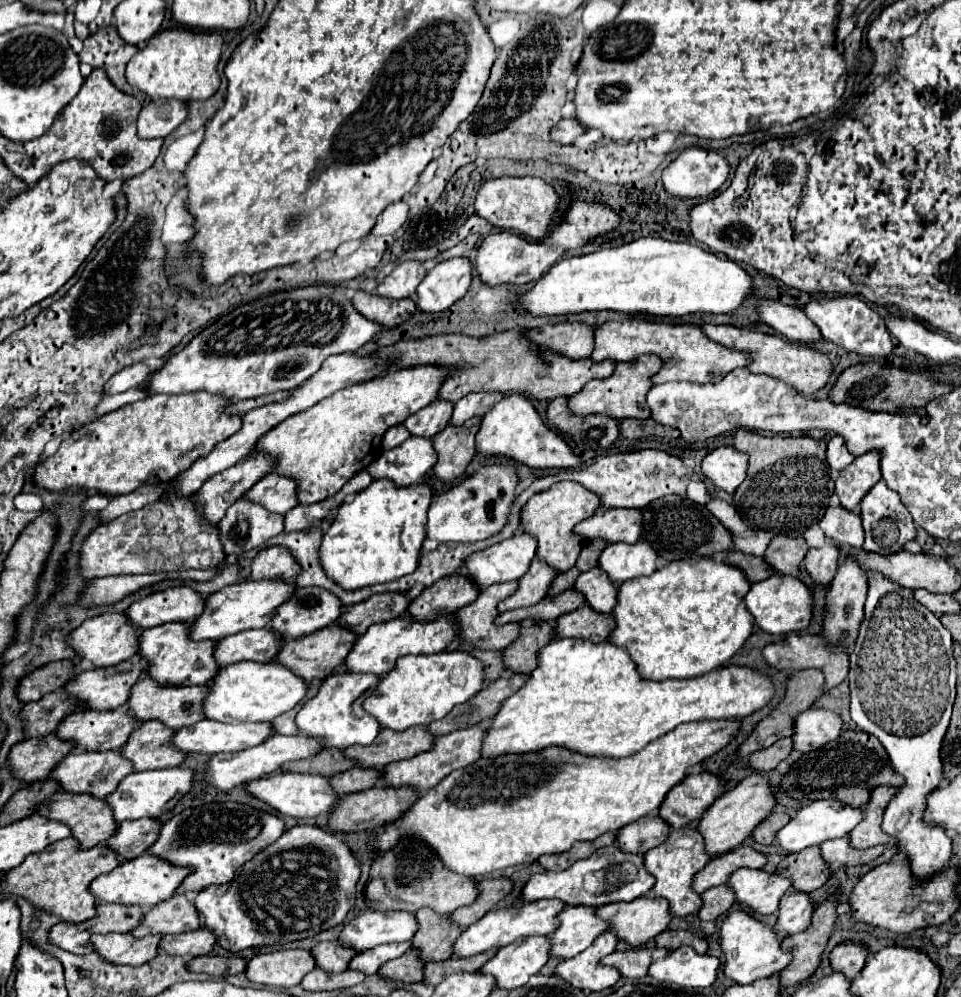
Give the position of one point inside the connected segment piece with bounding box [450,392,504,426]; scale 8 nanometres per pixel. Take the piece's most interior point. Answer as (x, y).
(477, 404)

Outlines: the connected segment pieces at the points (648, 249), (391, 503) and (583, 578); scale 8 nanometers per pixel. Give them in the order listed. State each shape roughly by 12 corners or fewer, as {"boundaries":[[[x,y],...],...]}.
{"boundaries":[[[638,238],[556,262],[514,308],[732,314],[750,274]],[[428,484],[344,502],[320,566],[354,592],[412,574]],[[600,568],[582,572],[574,590],[594,612],[610,614],[616,588]]]}

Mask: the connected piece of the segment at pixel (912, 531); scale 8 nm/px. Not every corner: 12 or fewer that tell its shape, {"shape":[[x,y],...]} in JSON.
{"shape":[[884,480],[862,498],[862,548],[894,554],[916,536]]}

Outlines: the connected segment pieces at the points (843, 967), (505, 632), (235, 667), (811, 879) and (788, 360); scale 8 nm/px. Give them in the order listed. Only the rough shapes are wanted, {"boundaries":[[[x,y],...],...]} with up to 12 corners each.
{"boundaries":[[[840,944],[830,968],[854,980],[866,964],[866,950]],[[518,582],[482,588],[458,612],[458,638],[478,650],[504,650],[518,624],[494,626],[496,604]],[[278,662],[218,670],[204,718],[270,722],[306,684]],[[818,846],[788,854],[776,868],[790,892],[814,892],[828,880]],[[704,324],[712,342],[750,358],[750,372],[812,394],[832,364],[782,336]]]}

